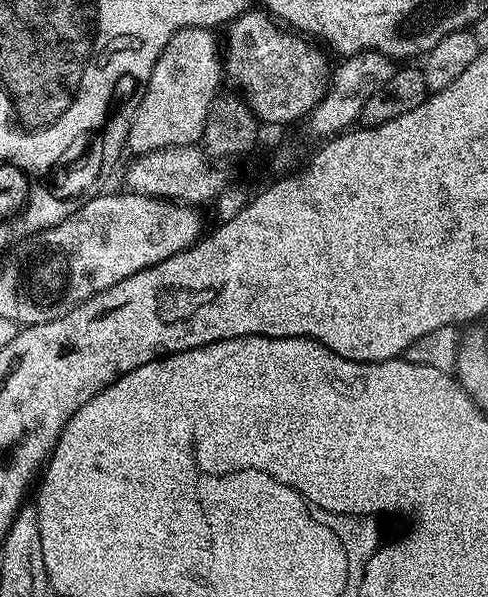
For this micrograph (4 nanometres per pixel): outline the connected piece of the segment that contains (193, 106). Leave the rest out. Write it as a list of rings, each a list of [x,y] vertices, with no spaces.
[[[182,29],[161,51],[157,63],[143,90],[143,98],[137,111],[130,114],[131,126],[125,132],[125,145],[132,154],[142,155],[158,149],[167,149],[170,145],[195,145],[202,142],[205,131],[205,119],[211,110],[211,104],[217,100],[215,93],[219,84],[224,84],[225,70],[221,60],[221,45],[215,42],[216,34],[209,29]]]

